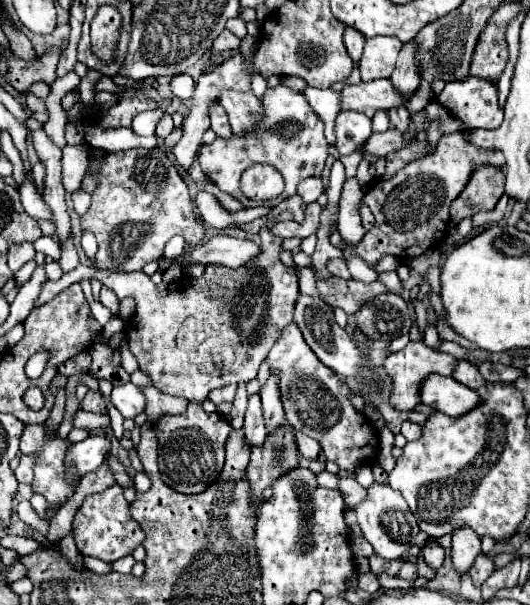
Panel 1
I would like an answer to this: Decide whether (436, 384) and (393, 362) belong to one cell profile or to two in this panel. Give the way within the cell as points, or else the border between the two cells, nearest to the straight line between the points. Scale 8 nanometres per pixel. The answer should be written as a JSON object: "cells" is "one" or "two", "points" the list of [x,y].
{"cells":"two","points":[[421,404],[421,399],[419,396],[420,383],[424,381],[424,379],[430,373],[439,373],[440,375],[452,376]]}

